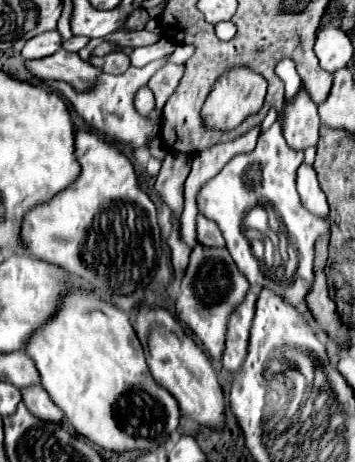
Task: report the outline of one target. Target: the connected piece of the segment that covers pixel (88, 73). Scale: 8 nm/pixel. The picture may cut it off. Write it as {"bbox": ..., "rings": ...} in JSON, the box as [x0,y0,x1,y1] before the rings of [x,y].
{"bbox":[26,50,102,92],"rings":[[[58,50],[50,58],[28,60],[26,68],[38,78],[66,82],[78,92],[92,90],[96,86],[96,80],[102,76],[102,70],[98,70],[98,66],[90,66],[90,62],[68,50]]]}

